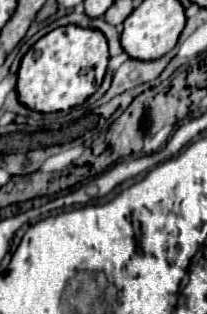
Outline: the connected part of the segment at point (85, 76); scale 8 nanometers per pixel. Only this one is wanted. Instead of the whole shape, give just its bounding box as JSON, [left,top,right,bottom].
[16,26,108,112]

